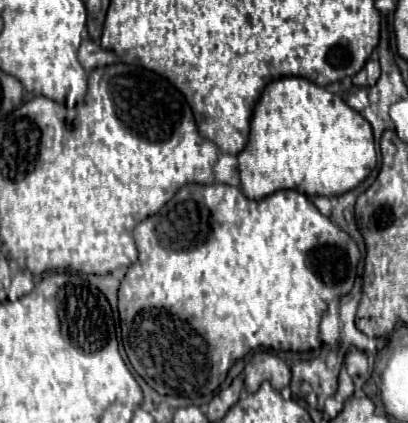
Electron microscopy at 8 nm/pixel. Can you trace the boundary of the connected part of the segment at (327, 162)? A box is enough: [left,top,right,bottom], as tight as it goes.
[238,77,374,199]

